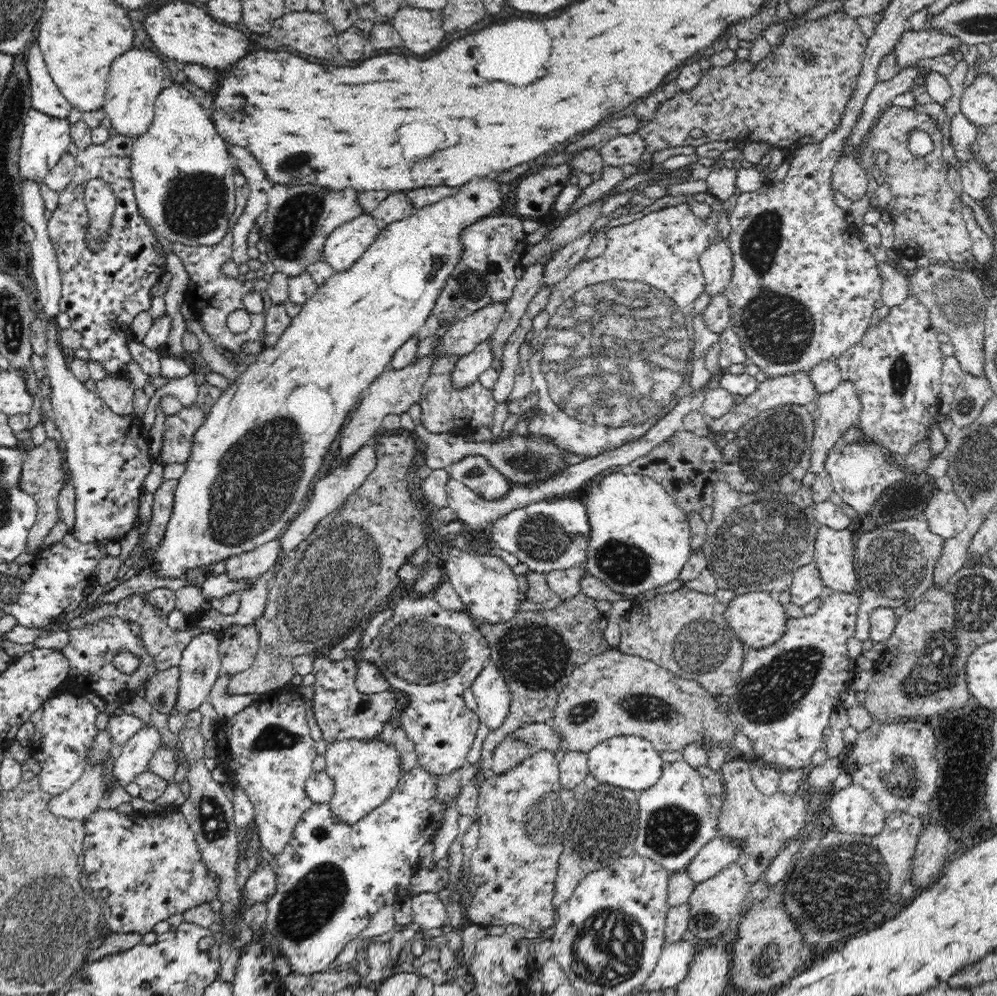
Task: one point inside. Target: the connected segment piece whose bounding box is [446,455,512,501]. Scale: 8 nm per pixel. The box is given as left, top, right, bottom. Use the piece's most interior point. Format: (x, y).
(476, 472)

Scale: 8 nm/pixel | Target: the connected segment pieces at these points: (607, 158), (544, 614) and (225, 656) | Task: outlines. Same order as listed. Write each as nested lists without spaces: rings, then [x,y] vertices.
[[[631,133],[612,138],[601,144],[598,150],[606,165],[622,167],[624,164],[634,164],[638,166],[647,157],[645,153],[647,146],[646,141],[637,133]]]
[[[447,578],[433,589],[431,595],[442,608],[448,611],[464,611],[473,618],[475,626],[481,630],[490,647],[489,664],[498,667],[498,671],[506,679],[508,688],[511,690],[512,703],[508,717],[500,728],[490,731],[483,740],[480,761],[487,764],[496,746],[514,730],[518,730],[524,724],[546,723],[546,720],[554,718],[559,695],[568,684],[572,671],[593,656],[610,649],[610,645],[604,640],[609,616],[596,608],[596,600],[583,593],[564,600],[557,608],[520,611],[508,623],[494,625],[474,617],[462,603]]]
[[[255,624],[230,626],[226,630],[216,631],[216,637],[220,640],[222,672],[232,676],[254,666],[260,648],[259,632]]]

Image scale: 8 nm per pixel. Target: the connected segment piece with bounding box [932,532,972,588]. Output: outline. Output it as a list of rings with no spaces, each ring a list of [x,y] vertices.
[[[966,532],[944,539],[940,561],[935,565],[932,586],[944,588],[956,572],[960,572],[967,563],[972,563],[968,550],[971,539],[972,536]]]

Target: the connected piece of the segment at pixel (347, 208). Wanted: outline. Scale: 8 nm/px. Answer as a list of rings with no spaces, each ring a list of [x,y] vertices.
[[[274,183],[268,193],[266,224],[260,229],[260,240],[266,245],[268,260],[276,270],[293,277],[306,271],[310,264],[322,261],[323,244],[328,235],[342,224],[365,214],[356,201],[358,194],[360,191],[354,192],[354,188],[334,192],[320,188],[316,183]]]

